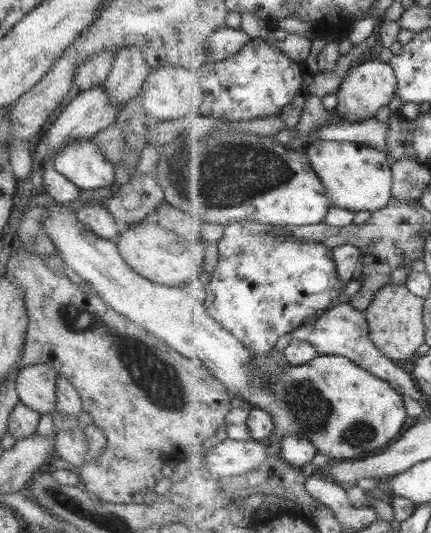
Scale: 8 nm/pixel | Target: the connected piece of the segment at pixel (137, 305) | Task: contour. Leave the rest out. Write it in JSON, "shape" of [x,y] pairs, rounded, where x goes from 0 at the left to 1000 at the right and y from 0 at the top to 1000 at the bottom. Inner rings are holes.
{"shape":[[[130,379],[104,390],[109,390],[109,407],[95,415],[95,424],[104,439],[114,443],[114,450],[128,458],[128,475],[151,497],[206,531],[262,583],[290,593],[336,621],[346,621],[422,670],[466,675],[492,704],[501,705],[543,743],[573,750],[589,765],[629,775],[636,797],[657,818],[689,816],[717,824],[735,839],[738,848],[761,856],[770,867],[838,863],[882,852],[912,835],[912,824],[921,824],[926,805],[935,809],[940,790],[944,782],[951,782],[944,779],[947,767],[940,762],[937,745],[921,737],[898,715],[791,666],[740,668],[717,683],[668,689],[668,696],[654,707],[636,711],[636,719],[617,715],[603,726],[599,719],[606,717],[596,717],[601,698],[582,657],[485,591],[464,538],[445,540],[422,535],[392,538],[355,531],[318,516],[318,510],[311,510],[276,478],[267,450],[216,441],[206,430],[197,430],[179,415],[174,400],[155,388],[155,383]]]}

